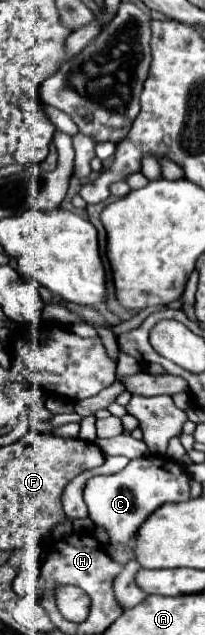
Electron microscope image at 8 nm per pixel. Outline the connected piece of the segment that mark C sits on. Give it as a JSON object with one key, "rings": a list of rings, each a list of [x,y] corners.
{"rings":[[[139,457],[115,475],[99,475],[87,481],[85,503],[91,521],[105,529],[111,543],[131,543],[145,519],[165,503],[189,499],[189,475],[185,467],[167,457]]]}

